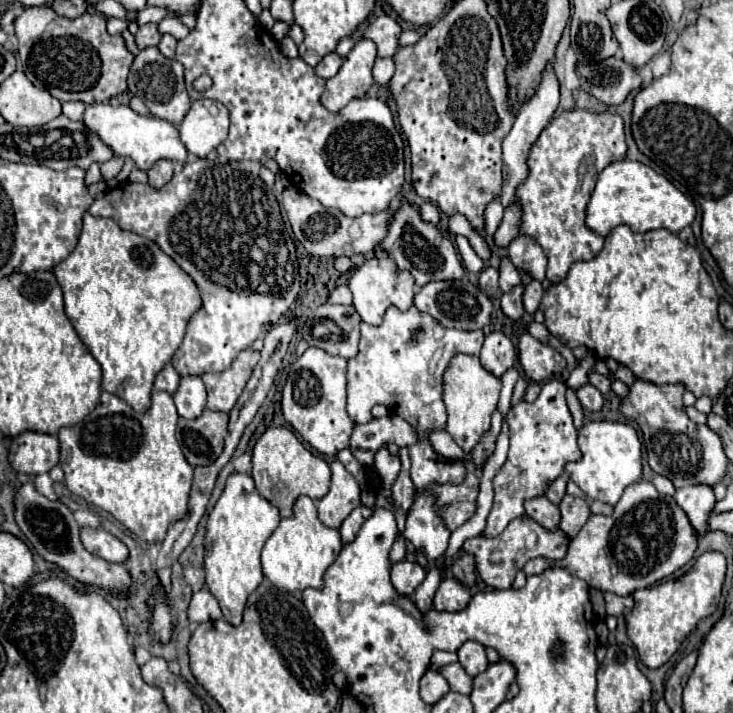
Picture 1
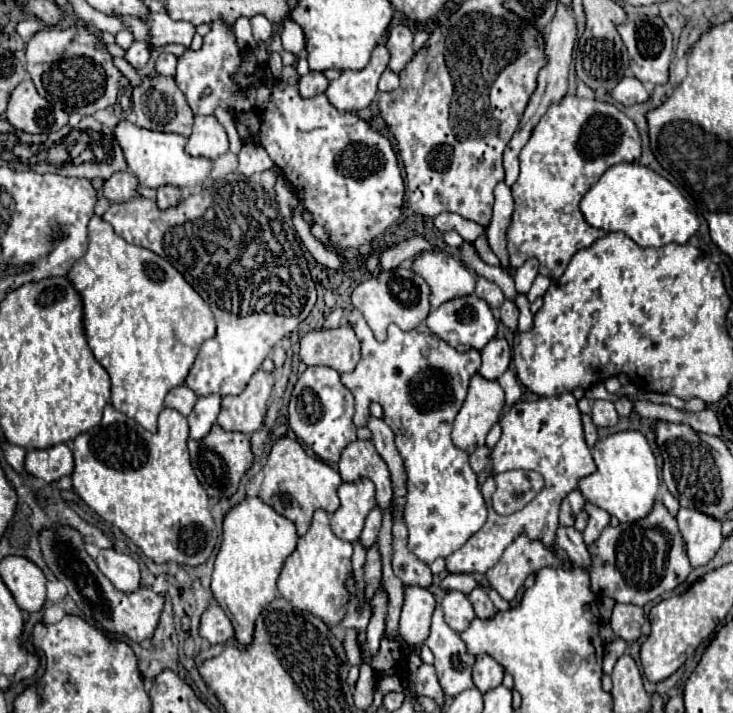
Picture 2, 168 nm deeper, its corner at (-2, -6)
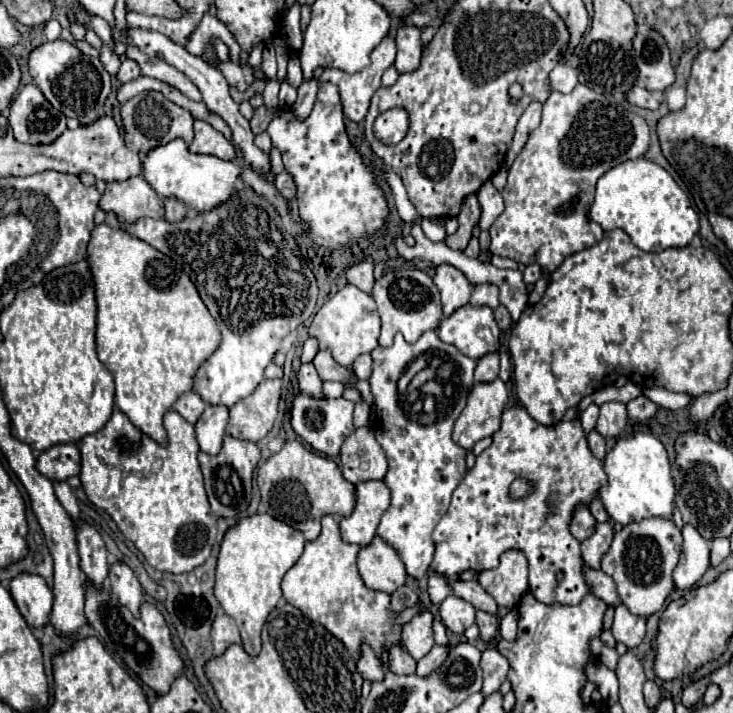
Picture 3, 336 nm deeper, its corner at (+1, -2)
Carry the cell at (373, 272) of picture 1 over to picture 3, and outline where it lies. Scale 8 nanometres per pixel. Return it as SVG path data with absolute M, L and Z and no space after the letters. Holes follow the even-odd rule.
M394 268L386 270L380 280L374 282L372 298L378 306L378 314L382 320L380 330L380 346L390 346L396 332L402 332L406 342L416 342L422 332L436 330L436 324L442 320L440 294L432 282L432 276L420 268Z

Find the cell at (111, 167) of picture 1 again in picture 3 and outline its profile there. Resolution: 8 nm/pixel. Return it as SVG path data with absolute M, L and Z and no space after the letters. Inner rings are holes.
M132 176L122 182L108 182L100 198L100 208L104 212L116 212L118 220L136 222L138 218L162 218L164 202L154 192L154 188L142 178Z

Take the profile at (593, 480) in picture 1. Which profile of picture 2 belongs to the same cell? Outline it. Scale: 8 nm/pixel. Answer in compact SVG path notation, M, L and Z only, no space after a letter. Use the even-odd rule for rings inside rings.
M635 430L617 432L605 440L599 440L593 446L591 454L597 464L597 472L579 482L581 494L591 504L615 516L619 522L643 520L643 516L647 516L647 512L651 512L651 508L655 506L659 492L657 460L647 438Z

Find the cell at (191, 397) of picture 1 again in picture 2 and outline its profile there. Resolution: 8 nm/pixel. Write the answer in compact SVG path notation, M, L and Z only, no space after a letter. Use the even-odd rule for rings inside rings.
M209 394L197 398L193 412L187 416L193 440L201 440L203 436L207 436L207 432L211 432L219 410L221 410L221 396Z

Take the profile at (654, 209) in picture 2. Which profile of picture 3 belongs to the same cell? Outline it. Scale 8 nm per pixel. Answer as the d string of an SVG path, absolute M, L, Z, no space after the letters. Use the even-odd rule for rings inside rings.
M646 158L622 162L598 178L590 218L604 230L624 230L644 252L688 246L698 232L698 214L694 212L688 196L664 168Z

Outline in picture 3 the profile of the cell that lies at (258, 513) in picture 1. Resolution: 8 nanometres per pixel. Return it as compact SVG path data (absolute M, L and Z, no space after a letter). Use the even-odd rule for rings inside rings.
M254 514L240 518L230 526L222 538L218 566L216 566L216 586L214 596L222 610L234 618L240 628L242 646L250 656L260 652L260 630L268 612L282 598L280 580L288 568L300 558L304 550L304 534L268 514Z

